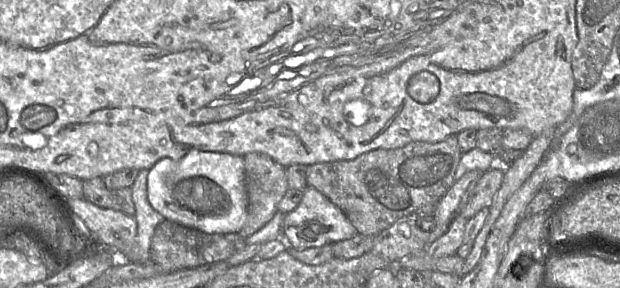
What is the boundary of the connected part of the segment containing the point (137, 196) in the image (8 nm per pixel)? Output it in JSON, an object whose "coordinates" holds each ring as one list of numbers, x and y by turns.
{"coordinates":[[147,169,139,171,134,184,130,187,132,200,135,206,137,221,137,243,141,247,140,263,149,258,150,244,156,227,165,220,159,212,154,210,147,198]]}

